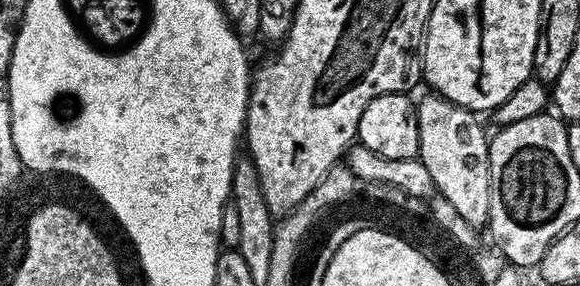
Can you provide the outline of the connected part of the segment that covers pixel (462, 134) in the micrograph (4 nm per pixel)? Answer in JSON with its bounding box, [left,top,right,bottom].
[416,92,490,228]

